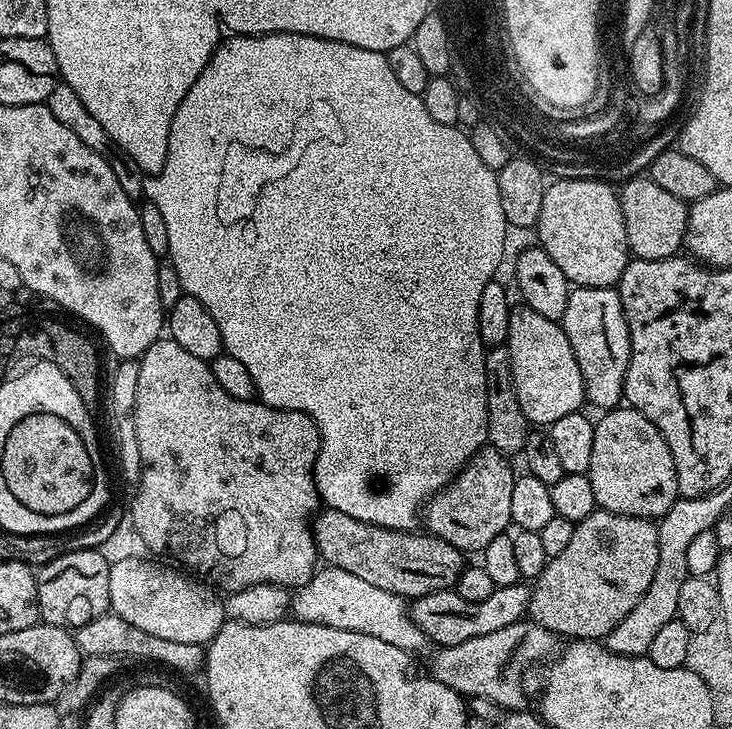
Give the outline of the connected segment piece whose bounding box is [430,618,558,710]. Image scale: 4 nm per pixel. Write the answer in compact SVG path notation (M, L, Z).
M525 618L510 626L502 626L502 630L482 634L482 638L458 642L458 646L437 647L432 656L430 675L438 682L450 686L450 690L459 696L477 696L480 700L489 700L497 704L500 710L520 710L525 707L524 671L534 667L539 660L547 661L557 651L556 643L558 637L555 632Z

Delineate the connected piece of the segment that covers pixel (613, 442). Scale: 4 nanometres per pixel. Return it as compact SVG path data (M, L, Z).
M631 406L609 408L603 413L601 420L595 421L594 447L590 453L590 466L586 475L590 478L590 486L594 486L594 498L603 511L622 514L623 516L643 516L646 520L655 521L666 514L670 506L680 496L678 490L678 474L674 466L674 458L670 454L670 446L666 446L666 438L640 411Z

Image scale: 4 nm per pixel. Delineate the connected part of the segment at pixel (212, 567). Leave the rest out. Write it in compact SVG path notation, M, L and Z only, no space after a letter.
M161 338L155 340L151 346L144 351L144 355L138 360L138 394L136 395L136 406L132 410L132 425L136 431L136 441L138 442L138 454L140 455L140 474L136 488L136 497L132 500L132 524L136 527L136 532L140 535L140 540L149 548L151 555L156 558L167 558L169 561L175 562L181 569L187 570L191 575L201 579L205 584L219 590L221 593L241 592L244 588L253 588L259 584L276 584L279 588L289 590L295 589L301 584L307 584L312 573L318 568L318 555L316 550L315 539L312 537L312 525L309 518L316 516L318 509L321 507L320 491L316 489L316 477L314 469L316 466L316 455L320 453L320 431L313 420L308 417L307 412L291 412L285 408L271 408L265 404L261 404L259 399L255 400L239 400L238 398L230 398L230 394L226 394L226 390L222 390L222 386L218 386L218 378L214 378L212 373L212 365L209 361L202 358L194 358L194 354L189 354L183 346L178 346L178 342L174 342L170 338Z

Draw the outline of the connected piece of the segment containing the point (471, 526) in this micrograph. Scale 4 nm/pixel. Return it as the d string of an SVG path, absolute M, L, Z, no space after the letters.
M485 446L452 477L447 486L428 497L422 509L422 524L429 533L444 539L462 552L483 553L494 538L509 531L510 501L517 473L507 464L505 453Z

